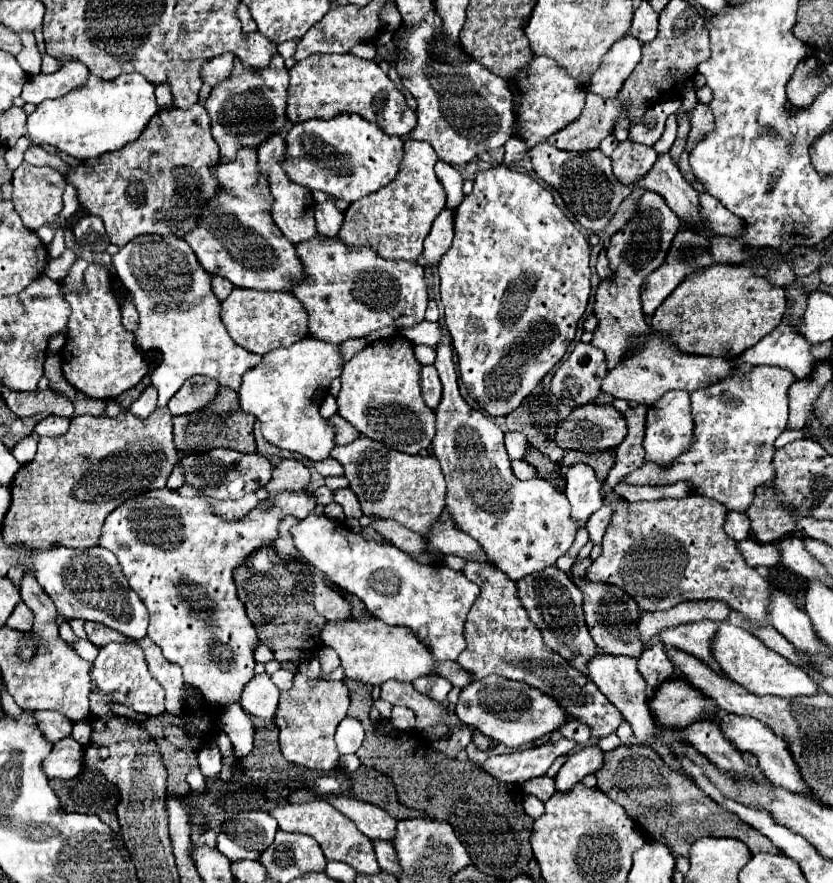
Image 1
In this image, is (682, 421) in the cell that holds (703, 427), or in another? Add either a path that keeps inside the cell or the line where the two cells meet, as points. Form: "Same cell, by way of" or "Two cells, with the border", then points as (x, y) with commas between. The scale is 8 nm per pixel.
Two cells, with the border (645, 461), (652, 461), (661, 465), (671, 464), (676, 456), (685, 452), (692, 445), (694, 423), (691, 415), (690, 393)

